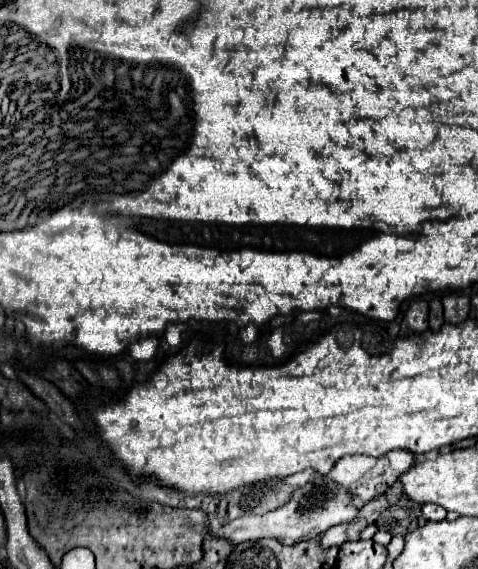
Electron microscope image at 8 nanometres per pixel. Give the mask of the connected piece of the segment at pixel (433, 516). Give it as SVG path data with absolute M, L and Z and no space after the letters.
M424 504L422 506L422 514L424 514L426 520L436 520L436 522L446 518L446 510L440 508L440 506L436 506L436 504Z

